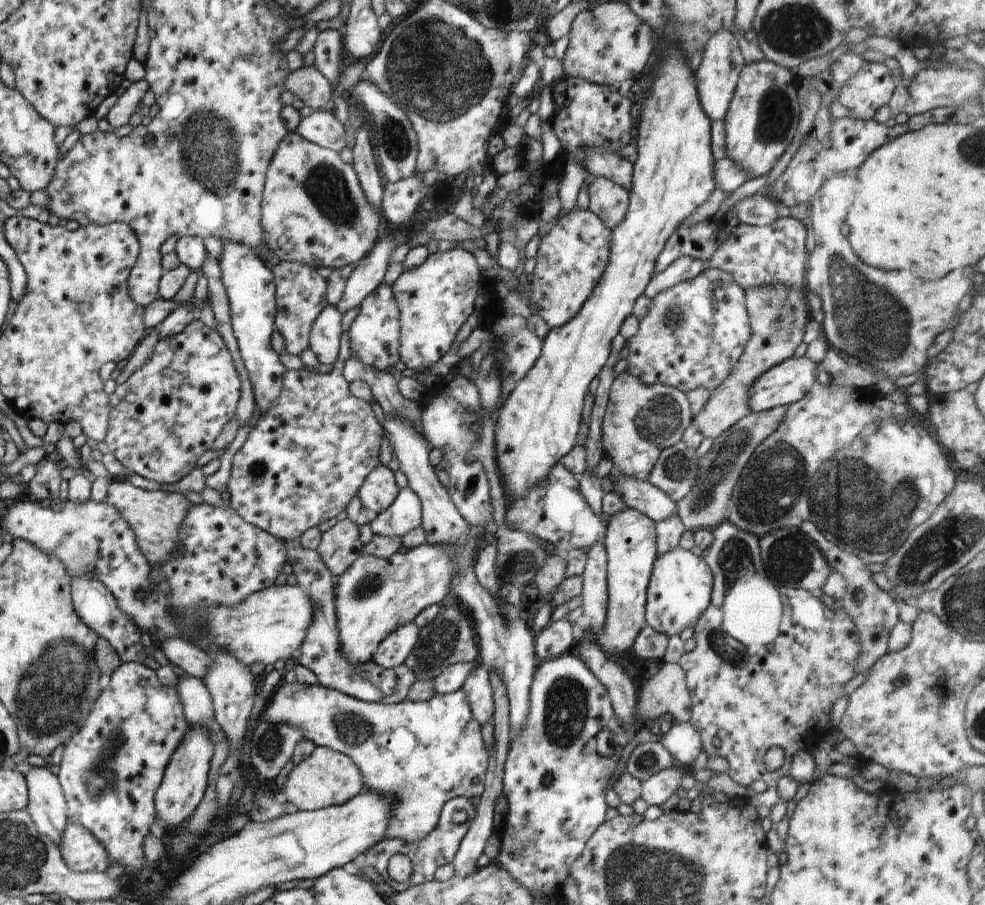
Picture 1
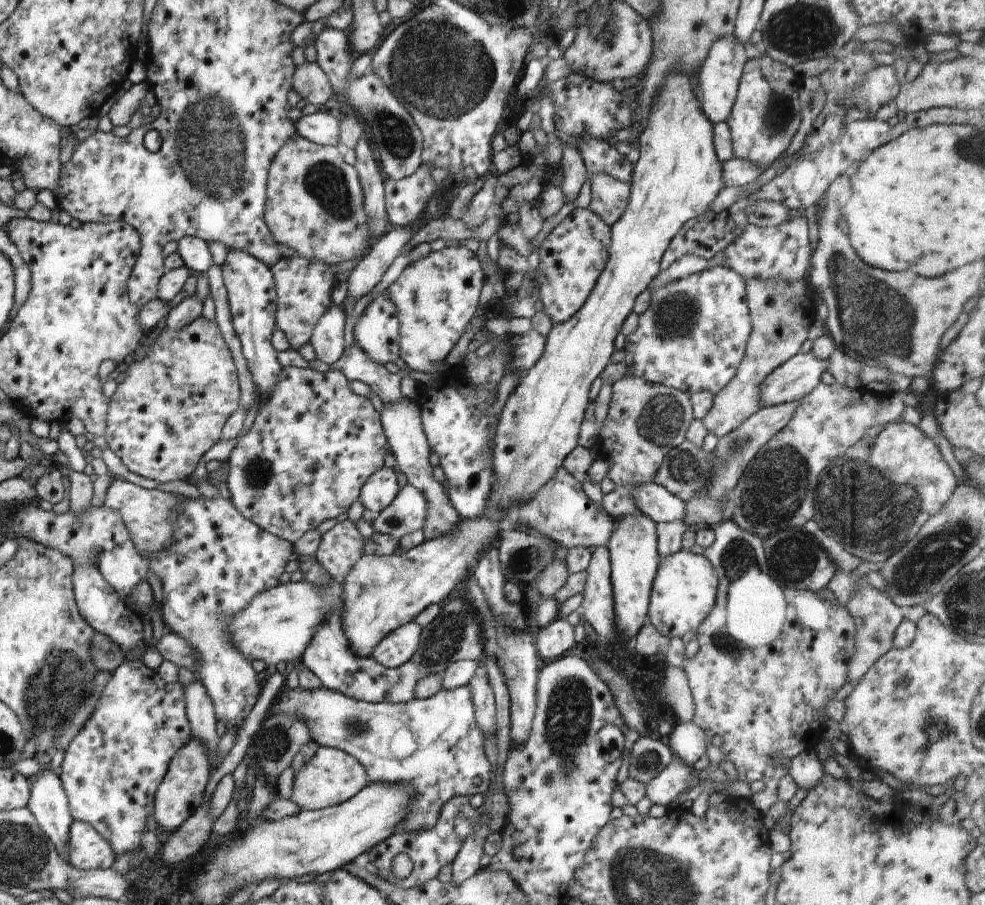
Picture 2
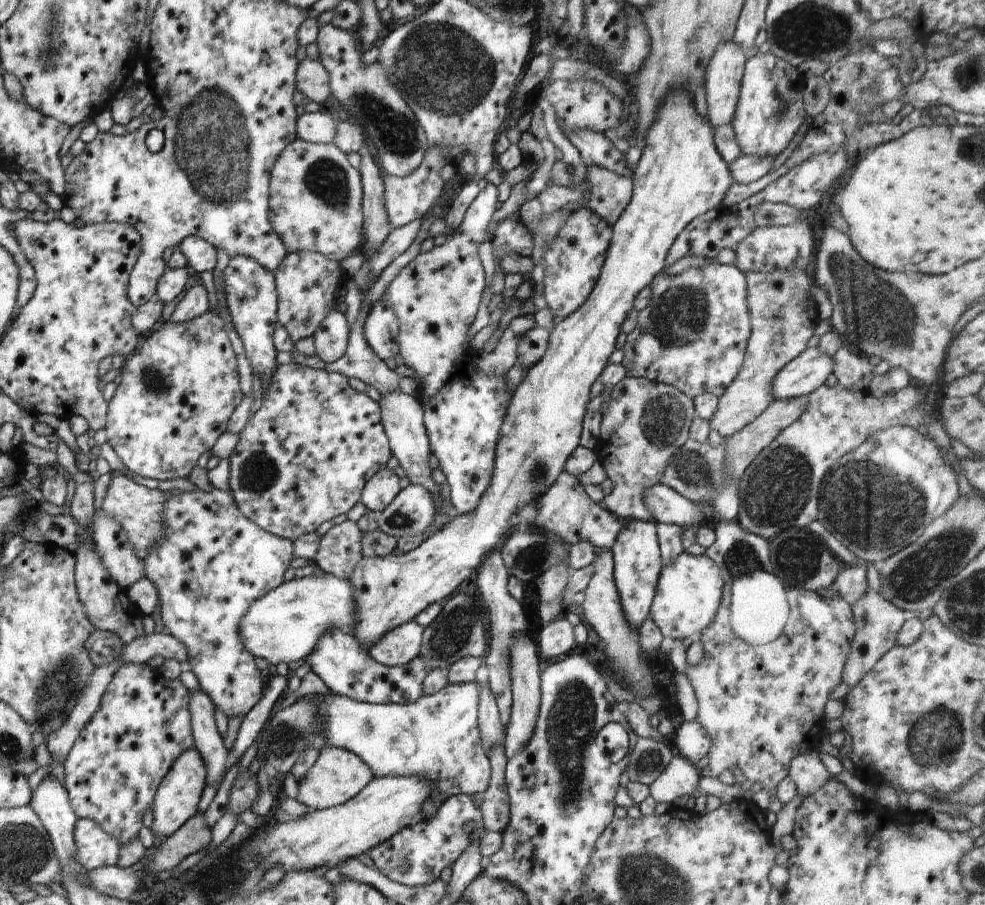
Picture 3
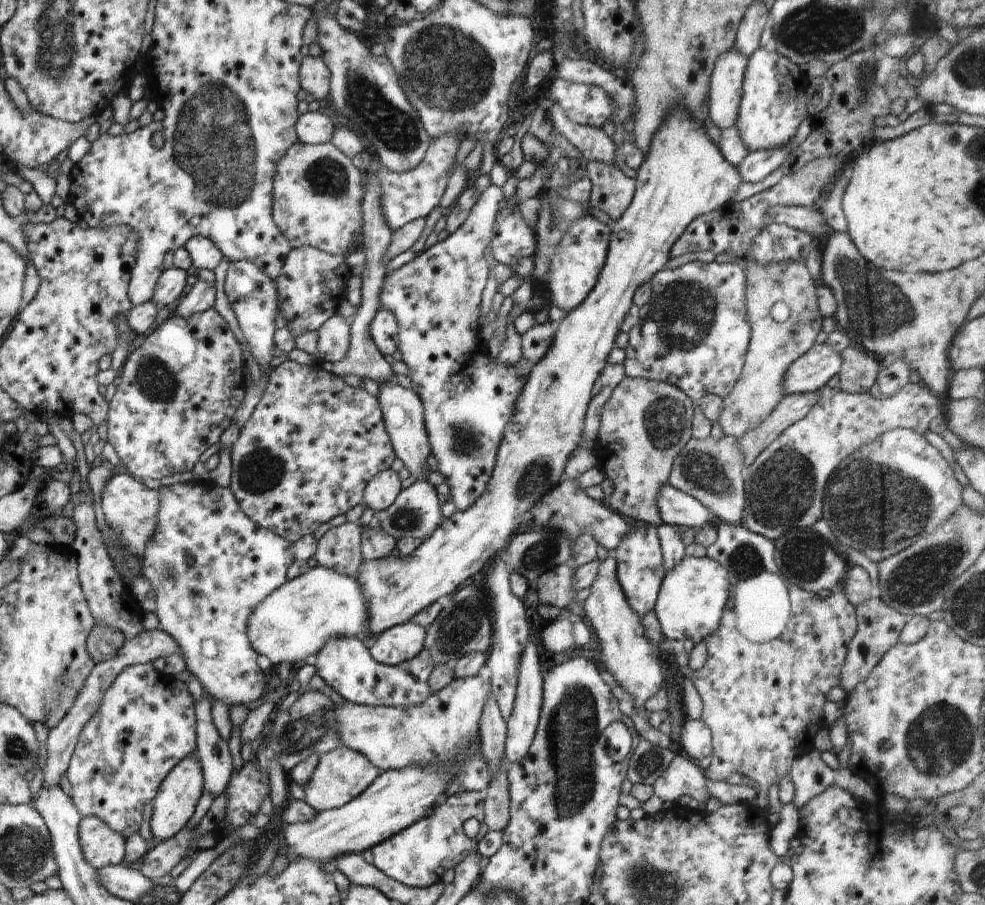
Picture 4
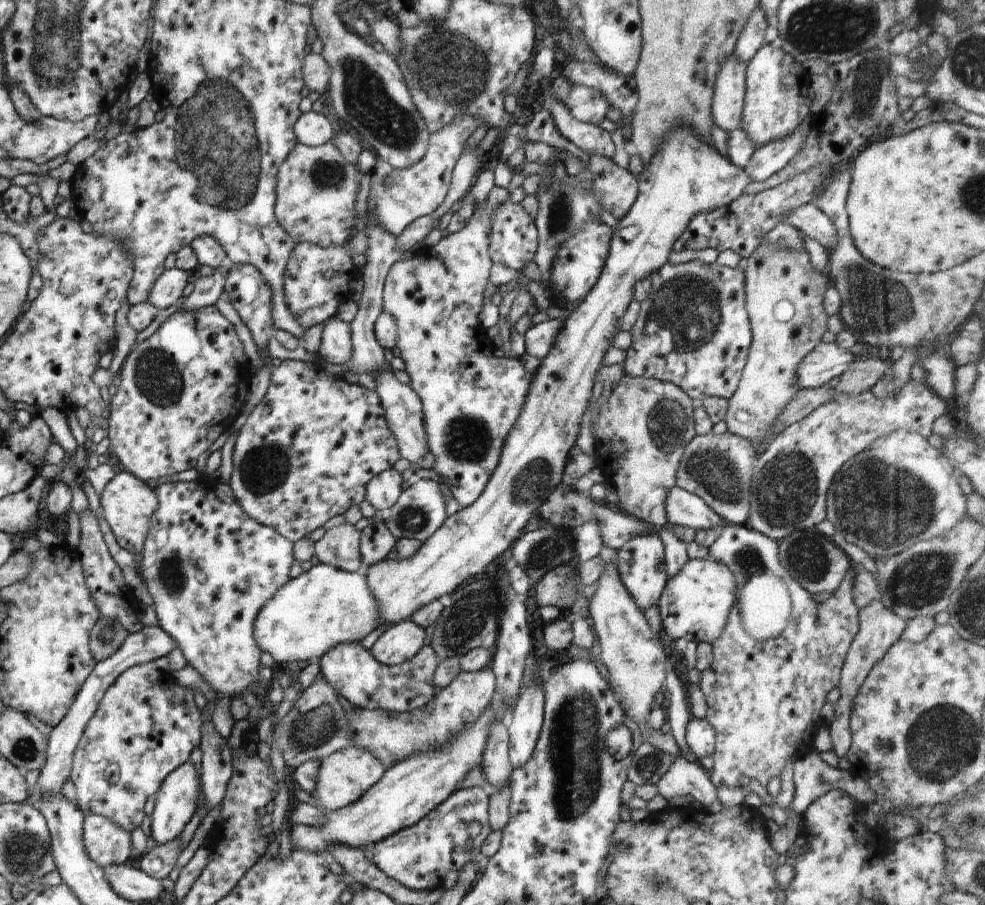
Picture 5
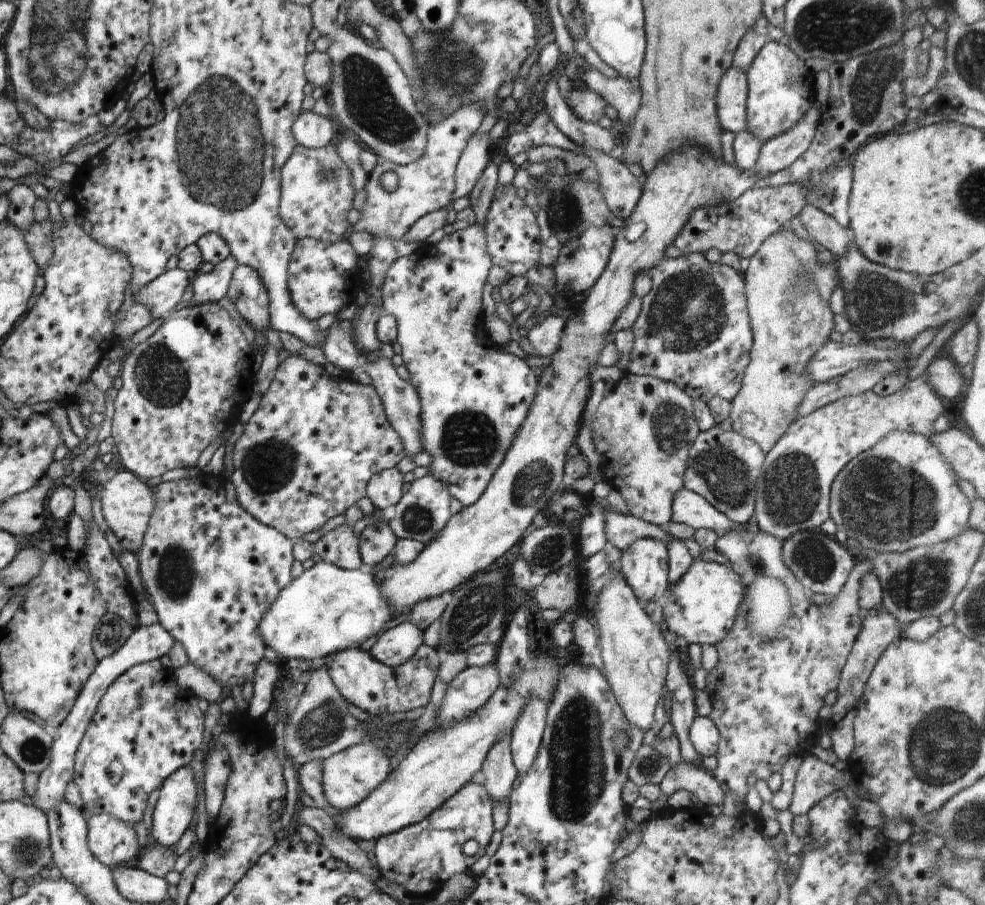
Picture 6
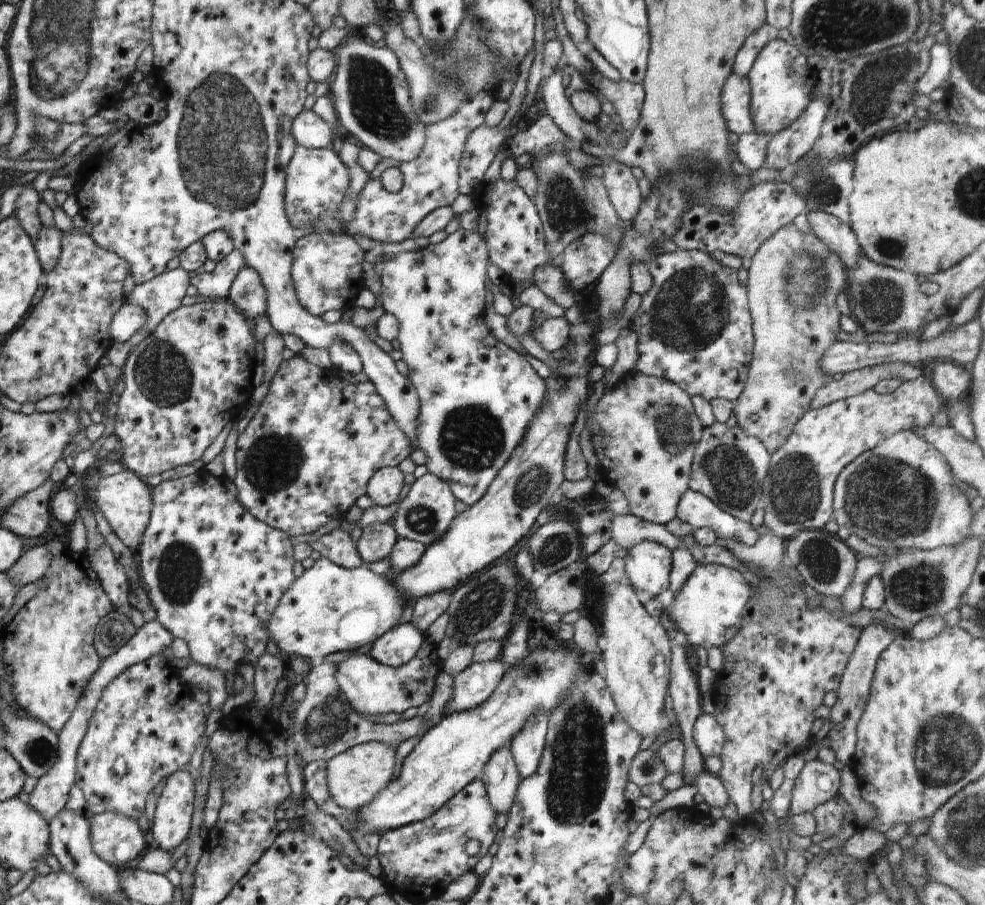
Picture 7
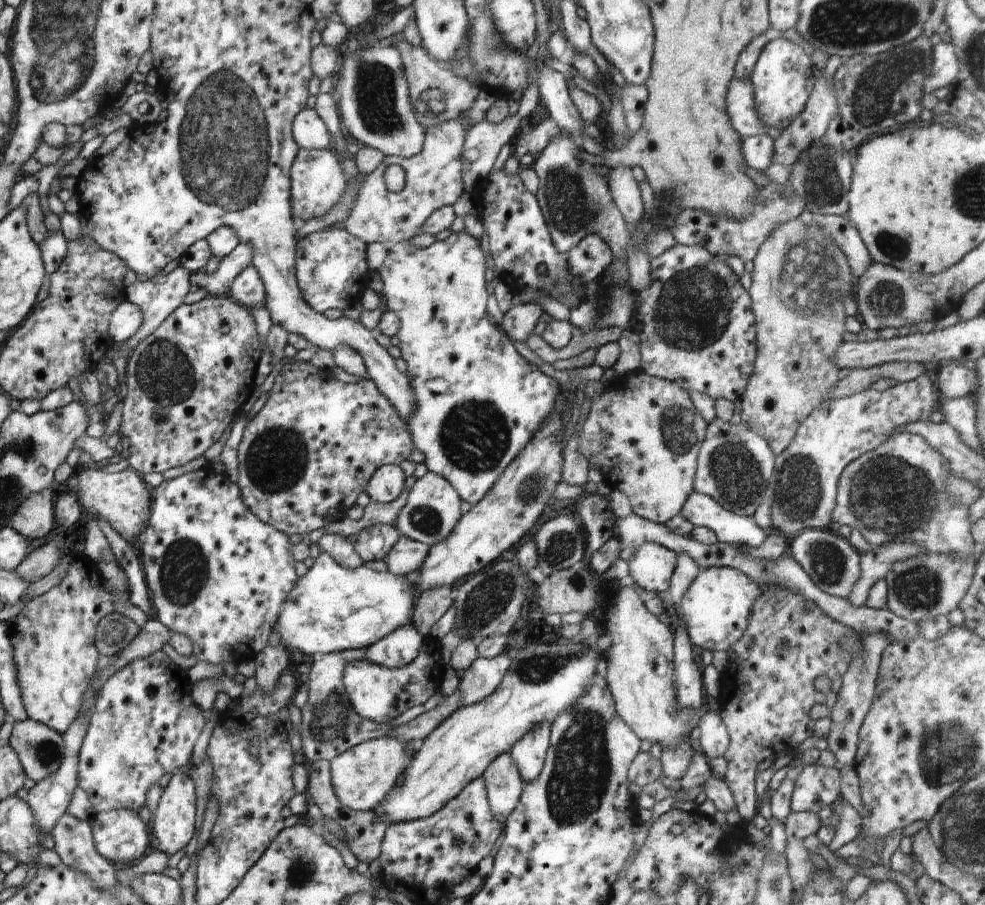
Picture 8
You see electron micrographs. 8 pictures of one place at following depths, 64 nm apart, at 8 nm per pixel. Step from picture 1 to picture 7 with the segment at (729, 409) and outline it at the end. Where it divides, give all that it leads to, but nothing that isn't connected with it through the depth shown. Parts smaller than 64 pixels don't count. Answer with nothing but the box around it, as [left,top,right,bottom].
[733,223,847,454]

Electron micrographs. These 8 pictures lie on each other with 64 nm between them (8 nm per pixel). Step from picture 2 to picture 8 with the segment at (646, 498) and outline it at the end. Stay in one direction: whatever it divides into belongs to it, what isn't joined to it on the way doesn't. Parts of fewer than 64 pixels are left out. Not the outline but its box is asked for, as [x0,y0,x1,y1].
[679,491,768,547]

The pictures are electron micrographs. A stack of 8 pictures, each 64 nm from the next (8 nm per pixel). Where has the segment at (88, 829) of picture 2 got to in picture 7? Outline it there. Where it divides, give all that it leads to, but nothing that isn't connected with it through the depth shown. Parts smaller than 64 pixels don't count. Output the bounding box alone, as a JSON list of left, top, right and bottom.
[88,811,144,870]

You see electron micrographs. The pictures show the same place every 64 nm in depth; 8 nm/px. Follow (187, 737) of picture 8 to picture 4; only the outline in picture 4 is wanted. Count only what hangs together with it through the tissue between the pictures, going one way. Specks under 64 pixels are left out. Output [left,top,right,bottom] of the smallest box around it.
[65,663,196,838]

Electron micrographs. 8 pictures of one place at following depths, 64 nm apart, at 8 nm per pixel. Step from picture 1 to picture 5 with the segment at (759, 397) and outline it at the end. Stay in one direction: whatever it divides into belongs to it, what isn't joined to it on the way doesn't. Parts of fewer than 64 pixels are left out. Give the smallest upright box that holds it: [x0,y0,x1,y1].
[795,343,854,389]

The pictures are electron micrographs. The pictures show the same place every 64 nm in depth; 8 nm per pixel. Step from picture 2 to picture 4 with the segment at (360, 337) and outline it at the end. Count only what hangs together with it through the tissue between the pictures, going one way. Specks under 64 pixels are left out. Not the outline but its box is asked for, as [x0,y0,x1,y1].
[370,307,398,357]

